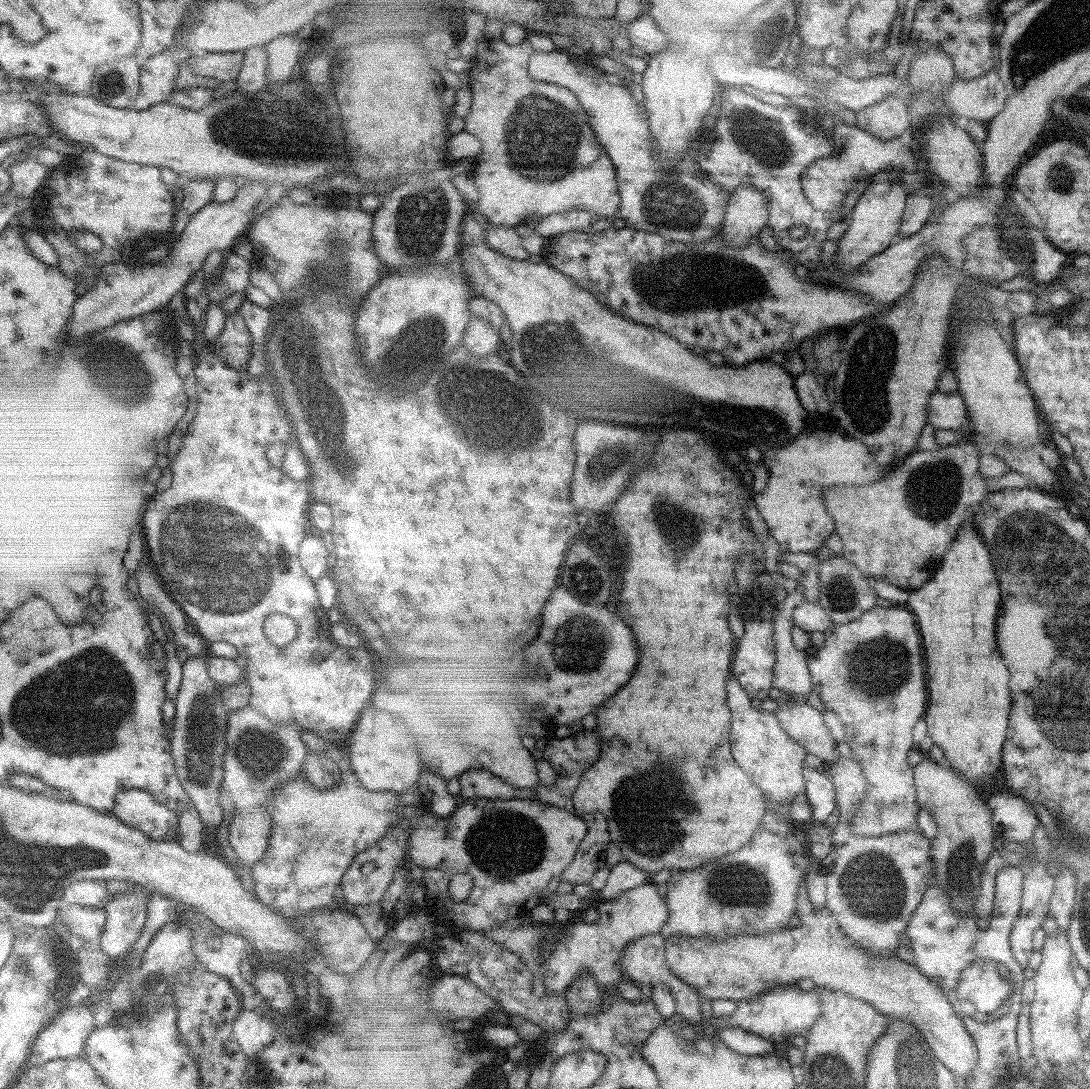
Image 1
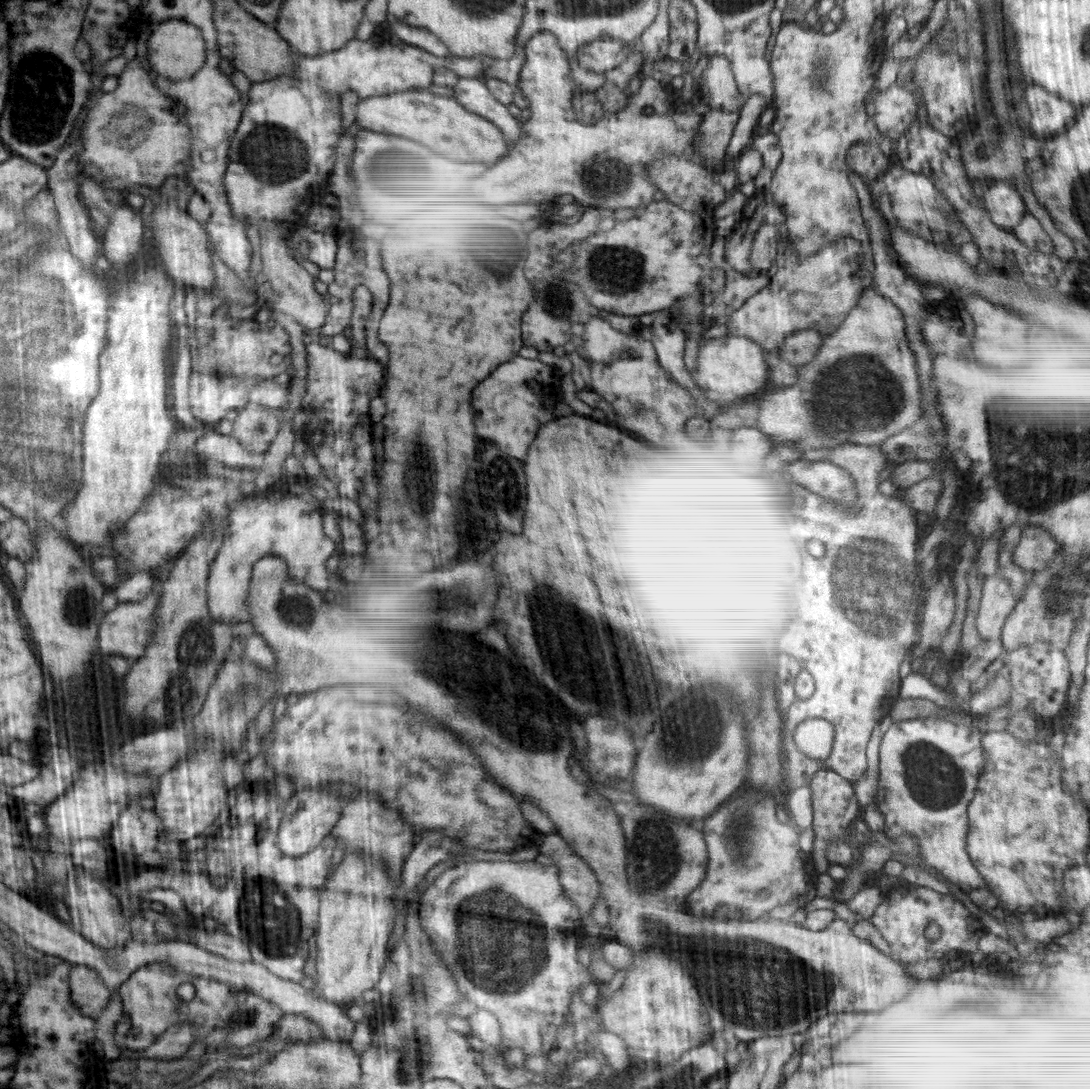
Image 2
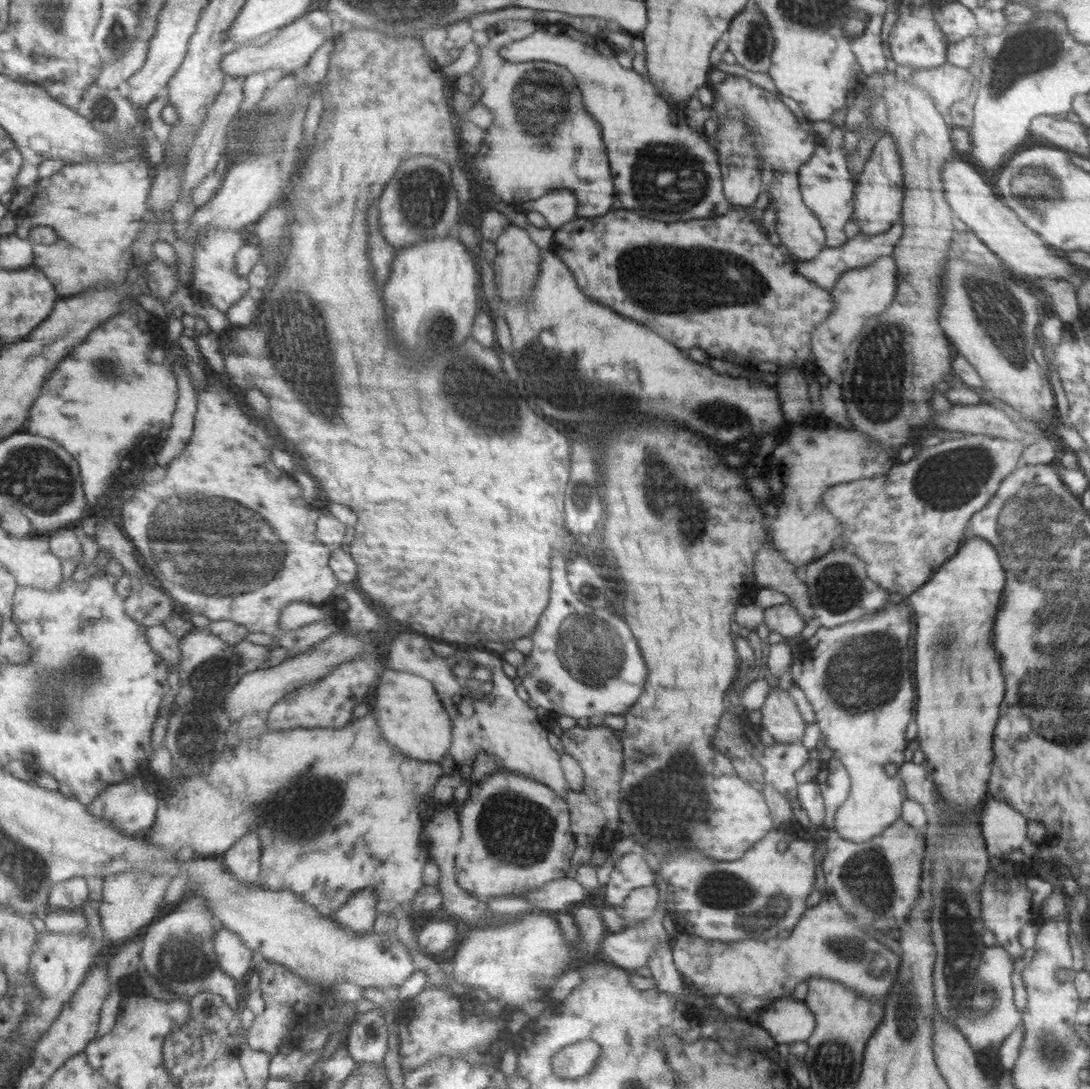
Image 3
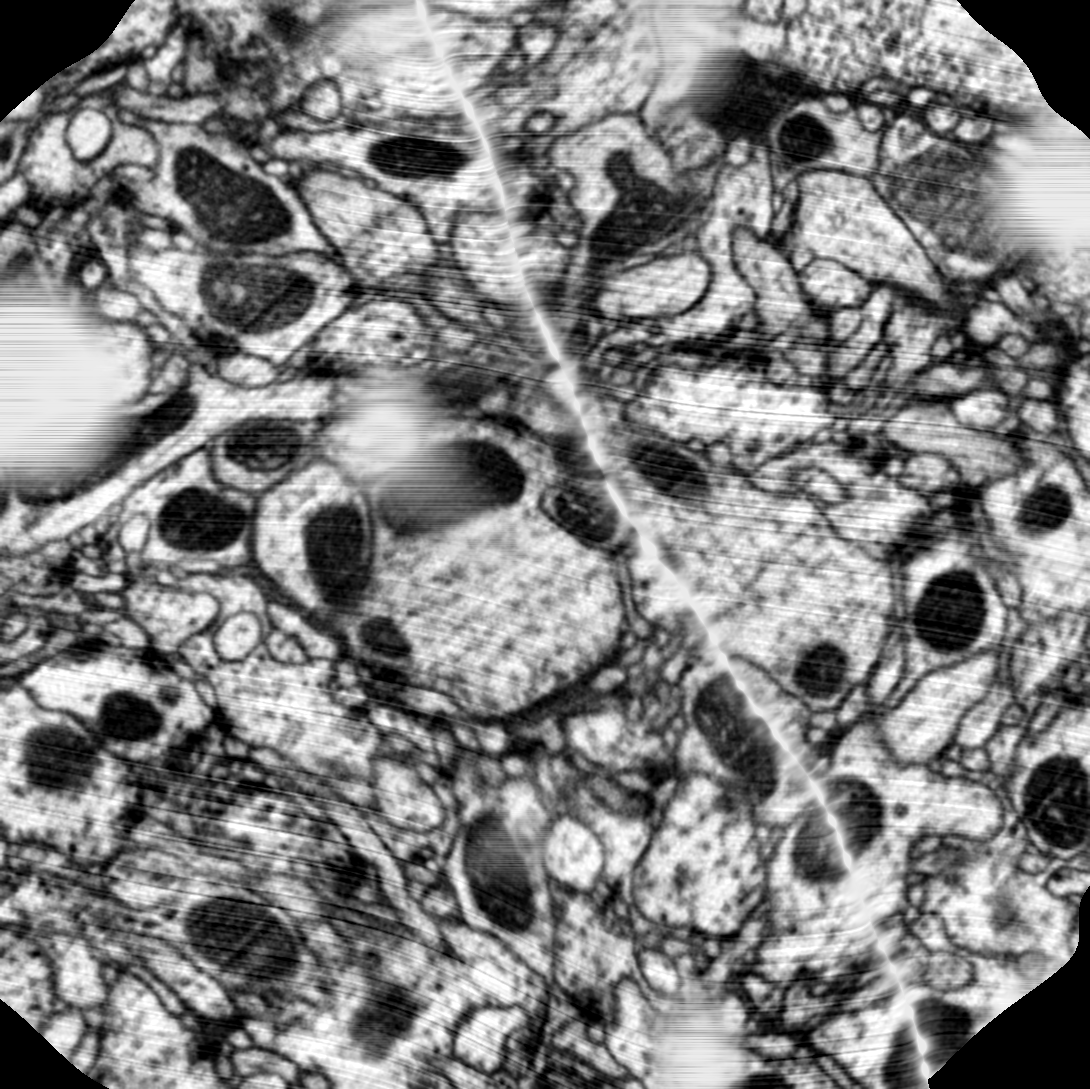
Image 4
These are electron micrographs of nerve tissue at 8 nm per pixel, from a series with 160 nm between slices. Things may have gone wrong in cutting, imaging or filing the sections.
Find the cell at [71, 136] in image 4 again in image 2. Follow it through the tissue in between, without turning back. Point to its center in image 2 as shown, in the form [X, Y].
[417, 994]

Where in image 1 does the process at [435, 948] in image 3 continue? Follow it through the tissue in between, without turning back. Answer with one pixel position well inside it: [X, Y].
[400, 982]

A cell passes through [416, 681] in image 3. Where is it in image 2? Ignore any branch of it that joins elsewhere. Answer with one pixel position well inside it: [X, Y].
[727, 369]

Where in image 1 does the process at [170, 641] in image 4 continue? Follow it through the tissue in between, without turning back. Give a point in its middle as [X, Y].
[236, 348]

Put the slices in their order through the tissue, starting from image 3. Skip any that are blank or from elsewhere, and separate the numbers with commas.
3, 1, 2, 4

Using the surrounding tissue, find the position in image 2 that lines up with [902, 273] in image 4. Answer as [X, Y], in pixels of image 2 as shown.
[125, 393]

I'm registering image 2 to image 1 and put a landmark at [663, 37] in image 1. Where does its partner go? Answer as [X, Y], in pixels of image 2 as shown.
[343, 1033]

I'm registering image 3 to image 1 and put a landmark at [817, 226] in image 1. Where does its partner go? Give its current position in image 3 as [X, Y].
[807, 224]

